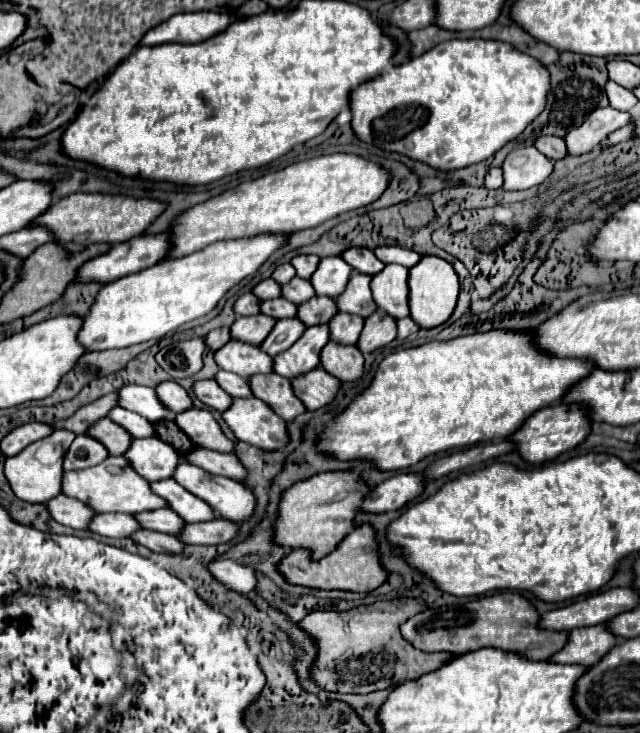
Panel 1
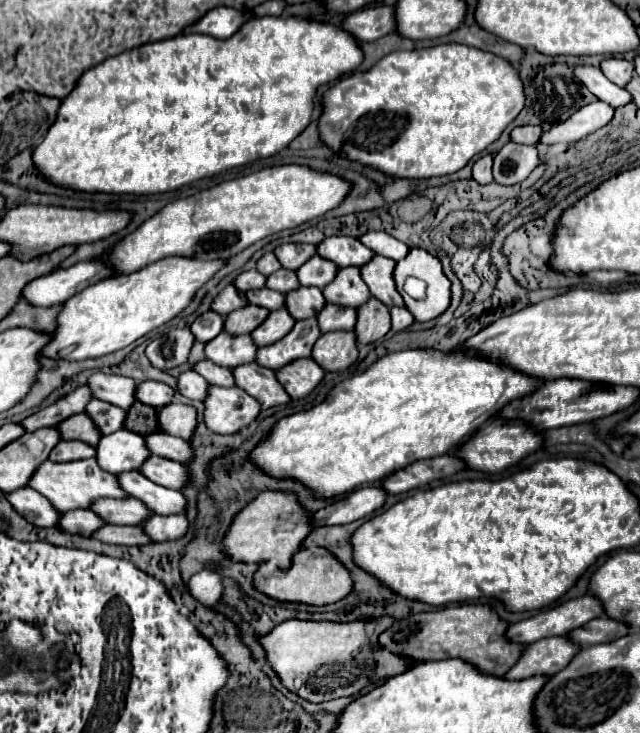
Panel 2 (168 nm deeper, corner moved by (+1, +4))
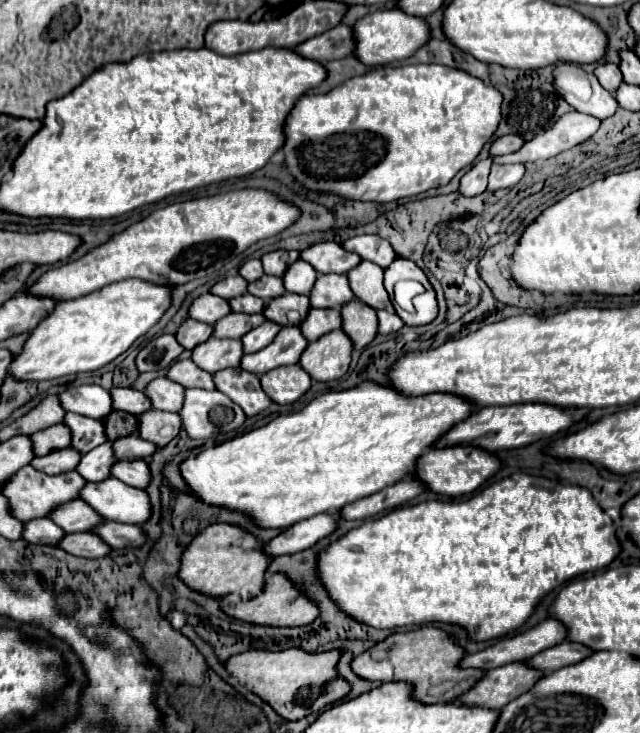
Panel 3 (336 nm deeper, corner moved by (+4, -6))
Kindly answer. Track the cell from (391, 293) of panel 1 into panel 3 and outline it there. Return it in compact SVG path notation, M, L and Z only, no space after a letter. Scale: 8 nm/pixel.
M360 261L356 265L356 269L350 269L346 273L346 277L350 281L350 289L362 303L366 303L374 309L394 311L394 305L382 285L382 275L384 275L384 269L370 261Z

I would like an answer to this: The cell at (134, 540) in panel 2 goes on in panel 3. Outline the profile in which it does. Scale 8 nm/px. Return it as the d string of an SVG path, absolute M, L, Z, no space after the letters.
M88 531L64 535L58 547L68 551L70 555L80 555L80 557L104 557L110 553L110 547L98 535L88 533Z

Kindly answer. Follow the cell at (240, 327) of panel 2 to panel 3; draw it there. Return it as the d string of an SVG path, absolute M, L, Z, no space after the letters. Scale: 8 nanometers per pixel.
M228 313L224 319L214 323L214 337L218 339L240 339L254 327L262 325L266 319L264 315L246 315L246 313Z

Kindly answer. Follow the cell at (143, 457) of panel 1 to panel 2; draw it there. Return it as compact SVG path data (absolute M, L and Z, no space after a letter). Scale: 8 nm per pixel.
M119 429L105 435L97 445L99 467L115 475L125 471L141 471L147 455L151 455L151 451L147 449L145 439L129 429Z

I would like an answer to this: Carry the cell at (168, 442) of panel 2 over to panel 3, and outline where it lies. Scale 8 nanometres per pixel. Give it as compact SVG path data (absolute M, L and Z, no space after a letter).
M128 435L124 439L116 439L112 443L112 449L116 451L116 459L132 461L132 459L150 459L152 453L156 451L156 445L140 439L138 435Z

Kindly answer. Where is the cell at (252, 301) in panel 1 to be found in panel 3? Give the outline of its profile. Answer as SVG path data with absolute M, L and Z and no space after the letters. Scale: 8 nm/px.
M204 293L200 297L196 297L188 309L190 319L214 325L218 319L222 319L224 315L228 315L232 309L228 305L228 301L212 295L212 293Z

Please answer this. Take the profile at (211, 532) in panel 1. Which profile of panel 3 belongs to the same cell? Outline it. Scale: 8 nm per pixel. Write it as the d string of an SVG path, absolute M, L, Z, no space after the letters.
M106 521L102 525L96 525L96 529L92 529L92 533L104 537L104 541L112 549L140 547L146 541L146 537L138 525L124 525L124 523L116 523L116 521Z

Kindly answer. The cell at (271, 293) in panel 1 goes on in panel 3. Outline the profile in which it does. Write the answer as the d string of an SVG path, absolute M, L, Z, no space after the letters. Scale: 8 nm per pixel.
M240 275L220 279L218 283L214 283L214 285L210 287L210 293L218 295L218 297L222 297L222 299L232 299L232 297L244 295L246 291L248 291L248 281L242 279Z

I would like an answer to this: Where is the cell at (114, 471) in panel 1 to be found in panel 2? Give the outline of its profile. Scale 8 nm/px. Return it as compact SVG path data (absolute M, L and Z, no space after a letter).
M95 457L83 459L83 461L71 461L71 463L51 463L45 461L35 475L29 481L29 487L45 495L59 511L71 511L71 509L87 509L97 499L127 499L127 493L123 493L123 487L117 481L117 475L107 473L99 469Z

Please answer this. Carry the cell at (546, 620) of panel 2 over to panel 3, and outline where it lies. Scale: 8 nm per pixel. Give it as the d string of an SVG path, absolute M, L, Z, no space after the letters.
M546 619L538 623L532 629L526 629L522 633L516 633L512 637L500 639L498 643L472 653L464 655L460 661L460 667L474 667L474 669L494 669L500 665L516 663L516 661L526 661L538 651L544 651L552 645L562 643L566 637L564 627L556 619Z

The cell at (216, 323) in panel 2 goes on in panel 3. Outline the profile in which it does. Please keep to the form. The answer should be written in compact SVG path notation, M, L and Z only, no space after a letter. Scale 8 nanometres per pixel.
M186 319L176 331L176 339L184 349L194 349L198 343L208 341L210 337L212 337L212 327L208 323L198 323L192 319Z

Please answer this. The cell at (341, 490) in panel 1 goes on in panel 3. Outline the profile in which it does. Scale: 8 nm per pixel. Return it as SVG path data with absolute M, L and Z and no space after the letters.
M216 523L198 533L180 559L178 577L190 589L208 595L208 597L224 597L228 593L240 593L242 587L264 585L264 573L270 563L270 557L264 555L262 543L256 541L250 533L240 527L232 527L226 523Z

